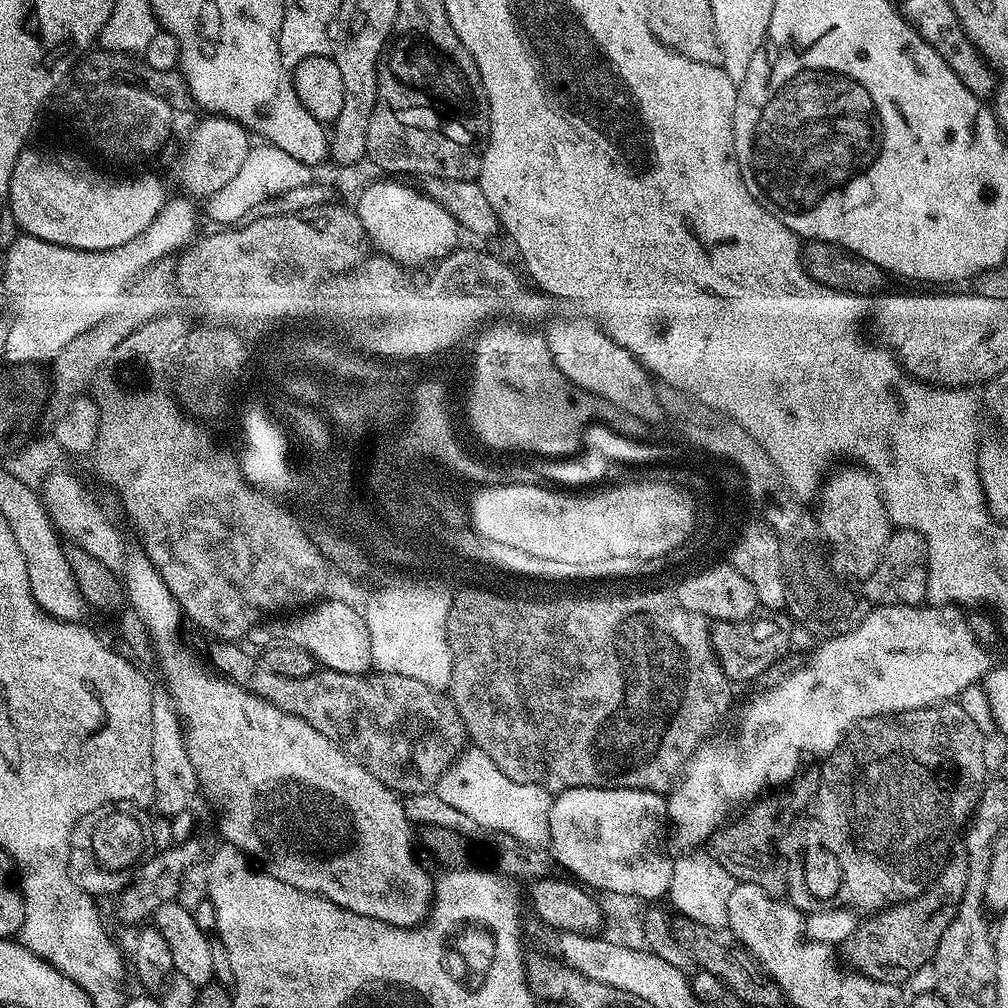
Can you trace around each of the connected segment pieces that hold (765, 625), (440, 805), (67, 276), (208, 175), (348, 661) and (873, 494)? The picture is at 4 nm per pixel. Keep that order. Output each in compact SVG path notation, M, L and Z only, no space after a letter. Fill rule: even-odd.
M764 614L746 620L717 620L711 625L712 649L720 659L722 670L729 680L752 680L772 668L788 652L792 644L794 621L788 614ZM780 616L780 617L776 617ZM757 619L757 620L756 620Z
M435 791L418 792L414 796L404 800L404 809L413 825L423 826L433 824L434 826L446 826L448 830L453 830L462 834L471 842L484 840L488 845L494 846L494 852L498 858L497 869L507 877L522 878L525 882L544 879L551 875L554 870L554 861L551 853L545 848L530 847L528 844L520 843L516 838L511 838L505 832L490 831L478 824L474 818L467 816L454 806L442 802L442 798L436 795Z
M169 199L158 218L154 218L145 232L138 234L138 238L130 238L130 242L125 242L122 246L114 246L114 250L91 252L58 246L27 234L17 236L3 253L4 296L8 299L9 310L12 311L12 317L8 320L8 333L4 336L4 356L8 362L28 362L33 358L57 356L67 344L78 338L78 334L82 334L82 330L100 319L112 307L118 294L122 294L122 290L140 273L145 272L154 262L171 257L175 248L187 249L197 235L196 208L191 199L183 199Z
M208 114L203 118L205 120L198 121L196 129L188 136L188 153L180 168L180 184L192 198L207 198L222 190L222 186L226 186L226 182L230 182L230 178L238 174L242 162L246 162L250 147L250 133L238 122L215 114Z
M327 600L315 605L304 628L296 626L290 630L288 643L301 644L316 659L317 665L324 668L333 668L335 672L367 673L372 668L372 654L370 630L363 615L344 600Z
M852 467L856 468L833 471L827 477L826 487L818 500L818 519L820 528L833 549L845 554L851 553L858 566L869 573L878 566L890 535L890 521L884 505L884 495L880 493L879 480L863 467Z

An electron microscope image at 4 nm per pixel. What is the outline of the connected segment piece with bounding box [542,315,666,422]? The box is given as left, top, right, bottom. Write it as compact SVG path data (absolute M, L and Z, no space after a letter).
M556 316L542 328L544 341L558 370L562 370L562 374L566 374L566 378L570 378L570 382L574 382L582 390L606 398L630 414L641 416L649 422L665 419L666 408L662 403L661 393L660 396L656 393L657 381L640 363L639 358L605 332L603 327L591 320L572 316Z

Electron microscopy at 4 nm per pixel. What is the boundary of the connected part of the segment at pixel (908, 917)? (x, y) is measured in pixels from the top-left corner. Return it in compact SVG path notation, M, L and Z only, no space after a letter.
M959 855L949 859L922 895L869 915L865 924L864 921L857 923L854 934L850 934L842 946L843 963L851 971L860 972L872 980L897 986L907 982L914 970L929 964L938 950L938 942L942 942L942 934L946 934L946 926L954 922L954 914L966 890L968 858Z

